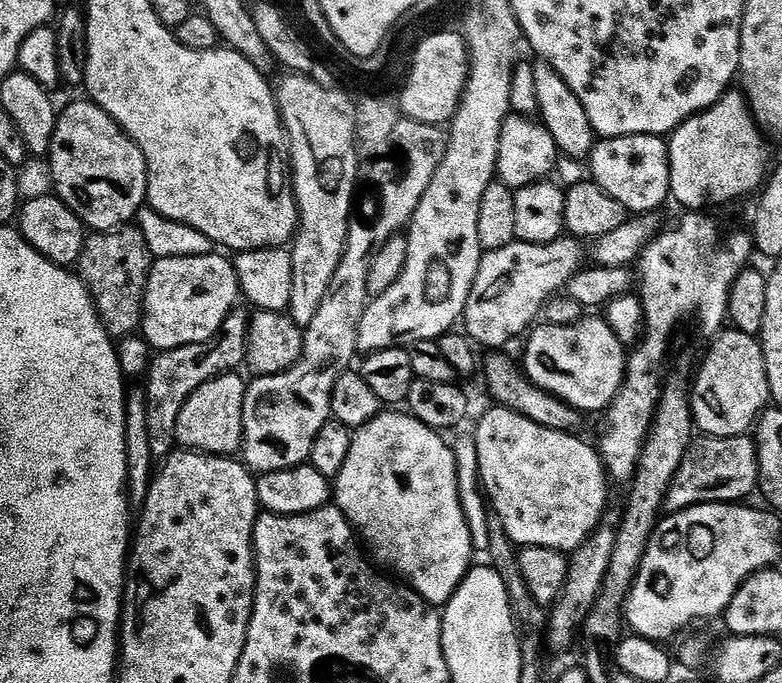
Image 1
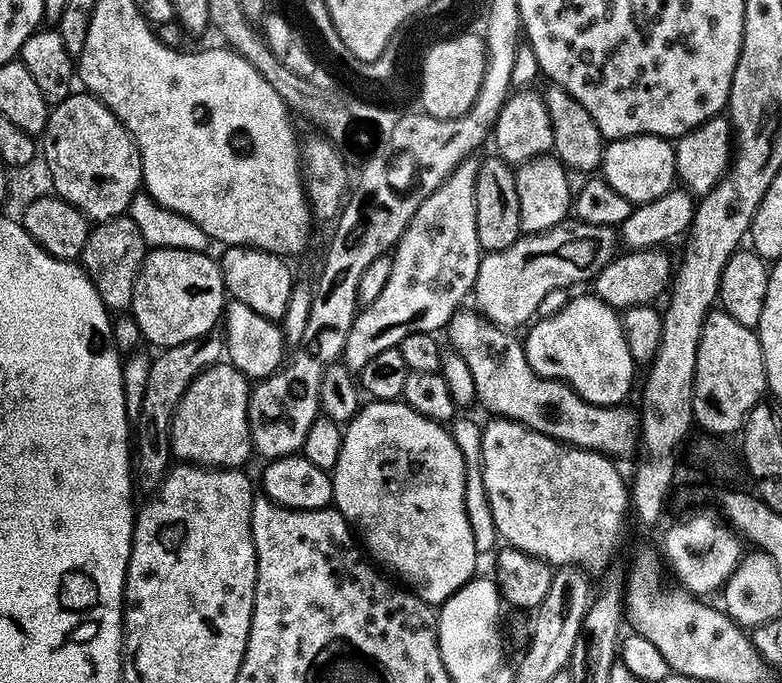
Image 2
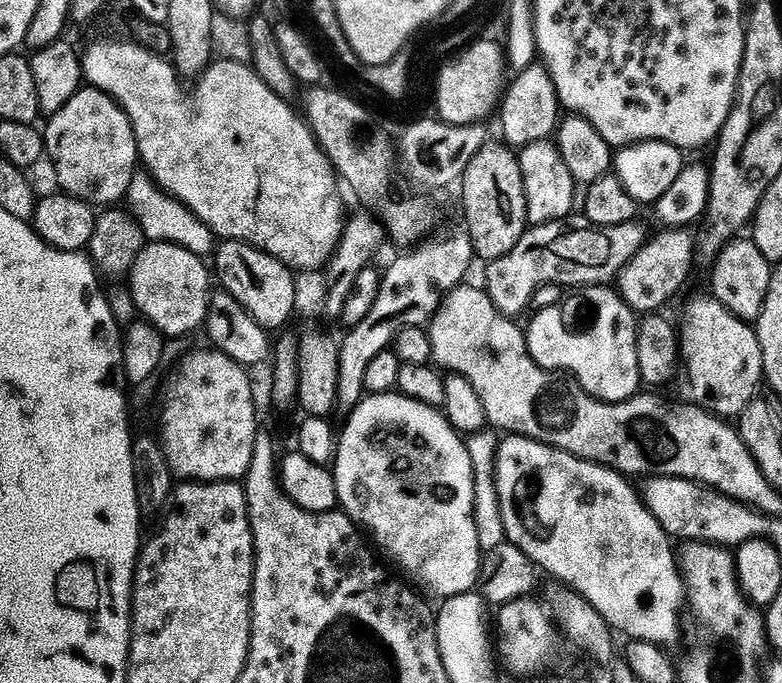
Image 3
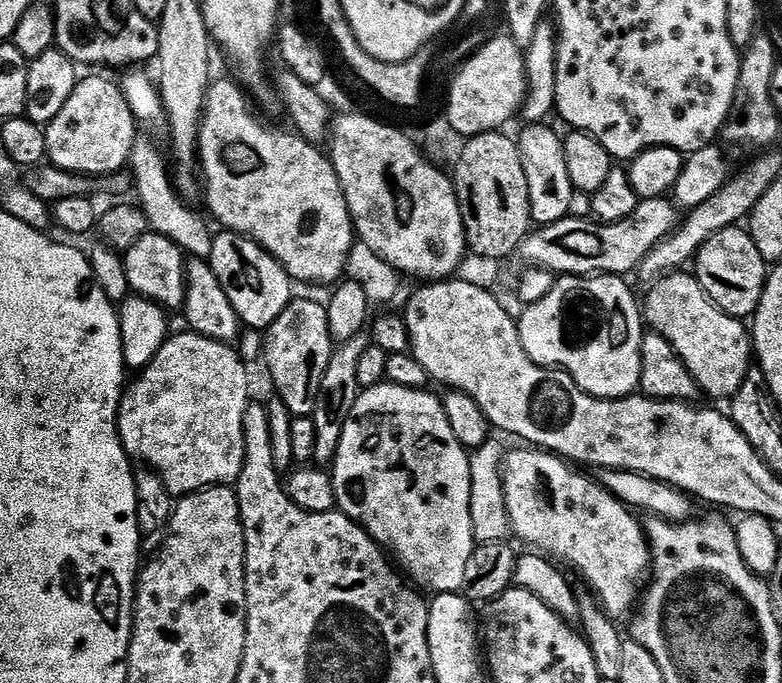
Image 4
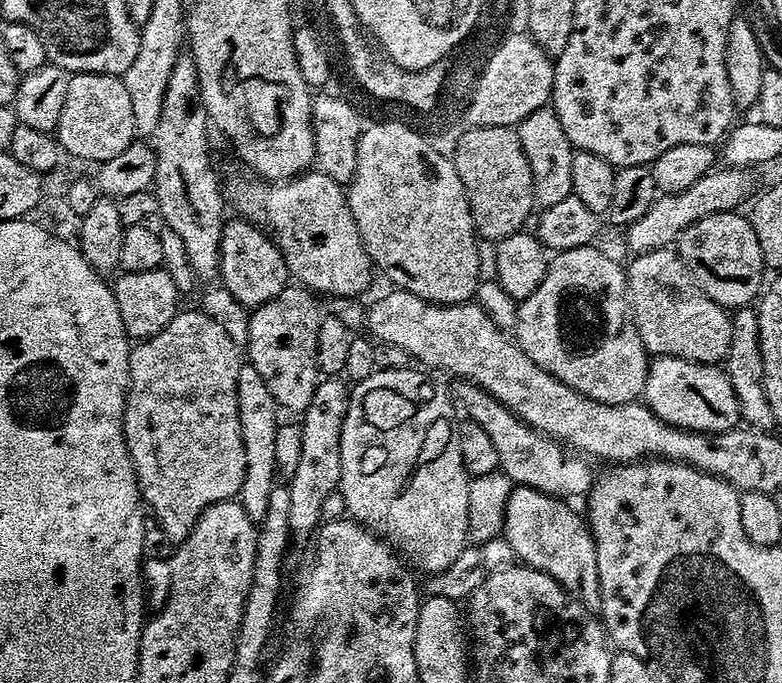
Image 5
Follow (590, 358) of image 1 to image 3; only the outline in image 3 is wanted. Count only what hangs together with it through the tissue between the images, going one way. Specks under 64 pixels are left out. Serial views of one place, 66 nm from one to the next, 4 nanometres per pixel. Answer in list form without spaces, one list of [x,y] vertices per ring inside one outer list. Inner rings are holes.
[[[581,286],[549,308],[541,308],[526,324],[528,349],[538,366],[572,377],[580,387],[613,404],[641,391],[636,350],[637,313],[608,286]]]

